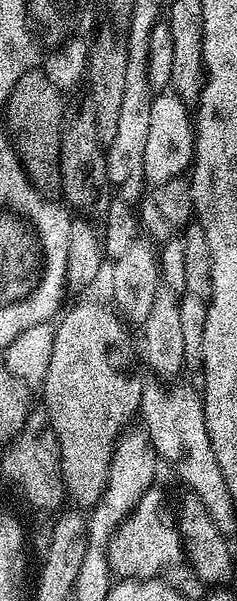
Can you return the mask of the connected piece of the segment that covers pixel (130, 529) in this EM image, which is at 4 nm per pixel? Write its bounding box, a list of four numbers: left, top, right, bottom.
[109,486,183,580]

